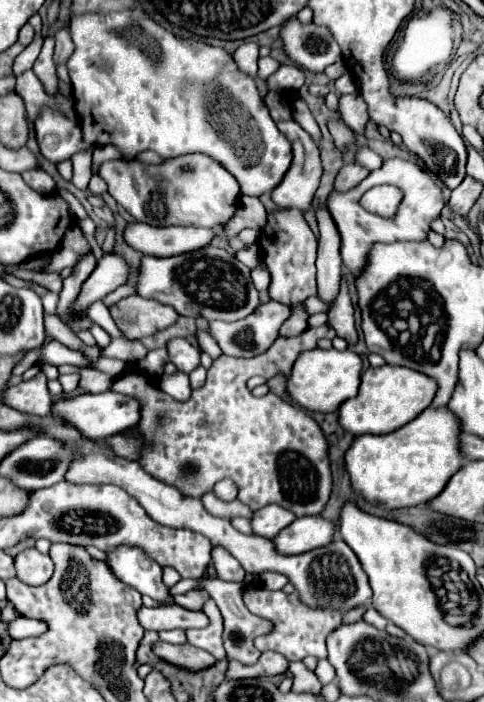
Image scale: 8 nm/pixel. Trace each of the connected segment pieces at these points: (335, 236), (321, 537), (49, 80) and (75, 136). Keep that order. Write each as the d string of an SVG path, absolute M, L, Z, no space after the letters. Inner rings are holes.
M319 206L317 212L319 224L319 250L317 250L317 288L319 298L331 304L333 296L337 296L339 278L341 278L341 234L331 218L327 206Z
M323 516L297 518L289 528L283 528L275 540L281 554L303 554L329 544L335 536L335 526Z
M45 38L43 42L43 50L33 66L35 76L41 80L45 92L49 96L57 94L57 74L55 74L55 62L53 62L53 38Z
M43 108L35 118L35 134L41 154L51 162L69 160L79 150L93 150L83 142L79 124L51 108Z

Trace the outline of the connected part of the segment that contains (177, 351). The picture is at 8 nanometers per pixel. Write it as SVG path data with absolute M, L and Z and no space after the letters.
M175 338L167 344L167 350L169 350L169 358L171 362L177 366L177 370L189 374L193 372L201 362L199 362L199 348L191 346L187 340L183 338Z

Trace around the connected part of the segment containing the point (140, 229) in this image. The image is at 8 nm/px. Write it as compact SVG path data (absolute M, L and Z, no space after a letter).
M127 224L125 240L135 250L149 256L177 256L181 252L193 252L211 244L215 232L197 226L173 226L153 228L147 224Z

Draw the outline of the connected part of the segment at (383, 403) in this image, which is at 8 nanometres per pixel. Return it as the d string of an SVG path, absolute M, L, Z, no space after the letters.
M385 364L381 368L369 368L361 376L361 388L359 394L345 402L345 406L339 408L339 420L341 426L347 432L359 434L389 434L413 418L417 418L425 408L431 406L435 394L437 394L437 382L421 374L417 370L405 368L405 366L391 366Z

